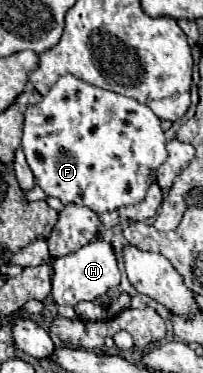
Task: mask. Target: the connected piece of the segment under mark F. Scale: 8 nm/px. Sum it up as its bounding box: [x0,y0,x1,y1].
[22,75,168,213]

